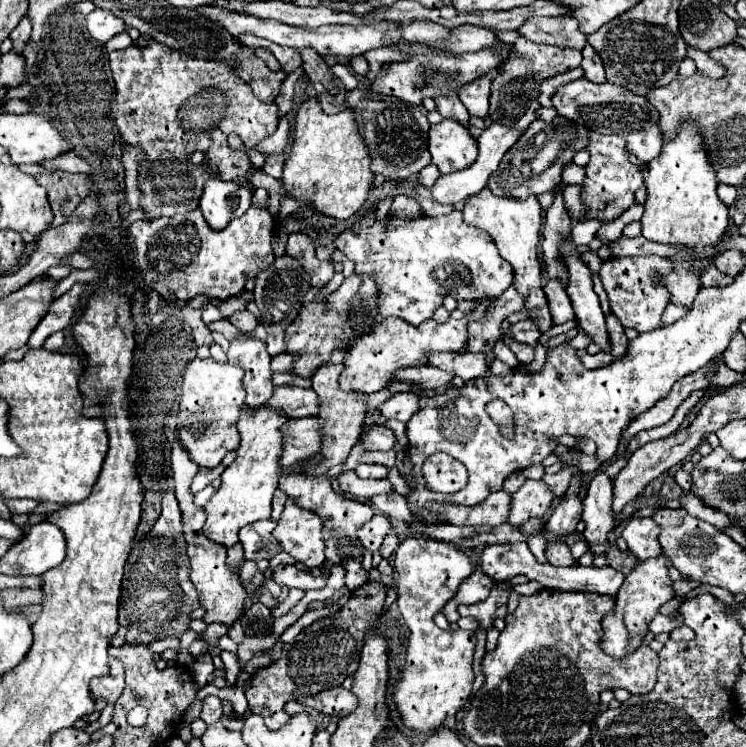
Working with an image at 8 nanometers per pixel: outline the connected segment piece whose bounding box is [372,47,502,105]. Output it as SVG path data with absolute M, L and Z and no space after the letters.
M494 47L476 51L476 53L462 53L456 57L442 57L442 55L414 55L406 63L392 63L390 67L382 67L376 81L372 83L372 91L382 95L394 95L406 103L420 105L424 97L440 97L448 93L456 93L462 85L478 79L480 75L488 73L496 65L500 65L502 59L494 55Z

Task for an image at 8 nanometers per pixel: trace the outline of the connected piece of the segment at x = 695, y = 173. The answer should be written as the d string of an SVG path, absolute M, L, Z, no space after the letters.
M682 121L676 129L674 139L668 139L664 143L662 153L656 159L652 159L646 167L648 173L644 177L644 185L648 189L648 199L644 205L642 235L650 241L688 247L688 253L676 255L672 273L660 277L658 281L666 285L672 293L672 303L690 307L696 293L700 291L700 277L684 261L692 257L710 261L716 255L716 241L724 235L728 227L728 207L716 195L718 179L714 165L710 163L708 151L704 147L704 135L698 123Z

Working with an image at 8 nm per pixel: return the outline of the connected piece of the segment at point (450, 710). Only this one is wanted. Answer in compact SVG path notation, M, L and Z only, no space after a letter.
M406 537L394 553L394 569L396 569L396 603L398 611L404 617L410 639L408 639L408 655L406 667L394 687L394 699L402 713L404 723L416 731L430 731L444 723L446 717L454 717L468 701L472 693L474 673L472 673L472 655L476 645L474 631L442 631L434 623L434 615L456 595L460 583L474 573L474 567L466 553L458 551L454 545L446 541L436 541L428 537Z

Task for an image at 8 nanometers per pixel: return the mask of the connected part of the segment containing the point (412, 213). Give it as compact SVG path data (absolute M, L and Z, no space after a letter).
M399 195L394 198L389 215L400 219L416 219L421 217L423 212L415 199Z

